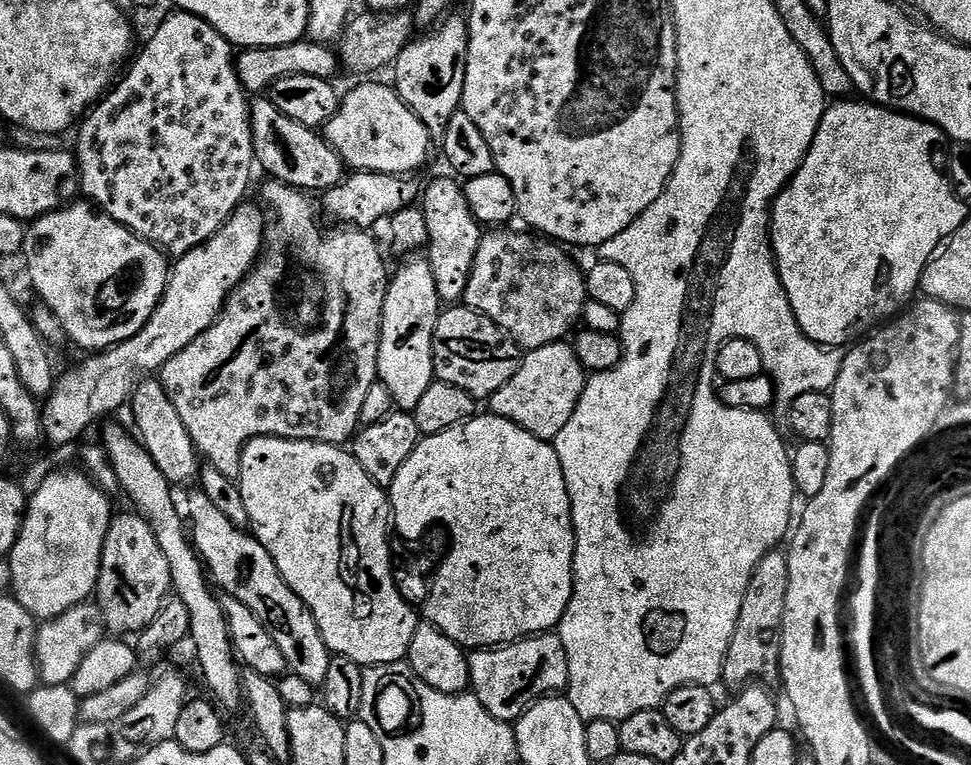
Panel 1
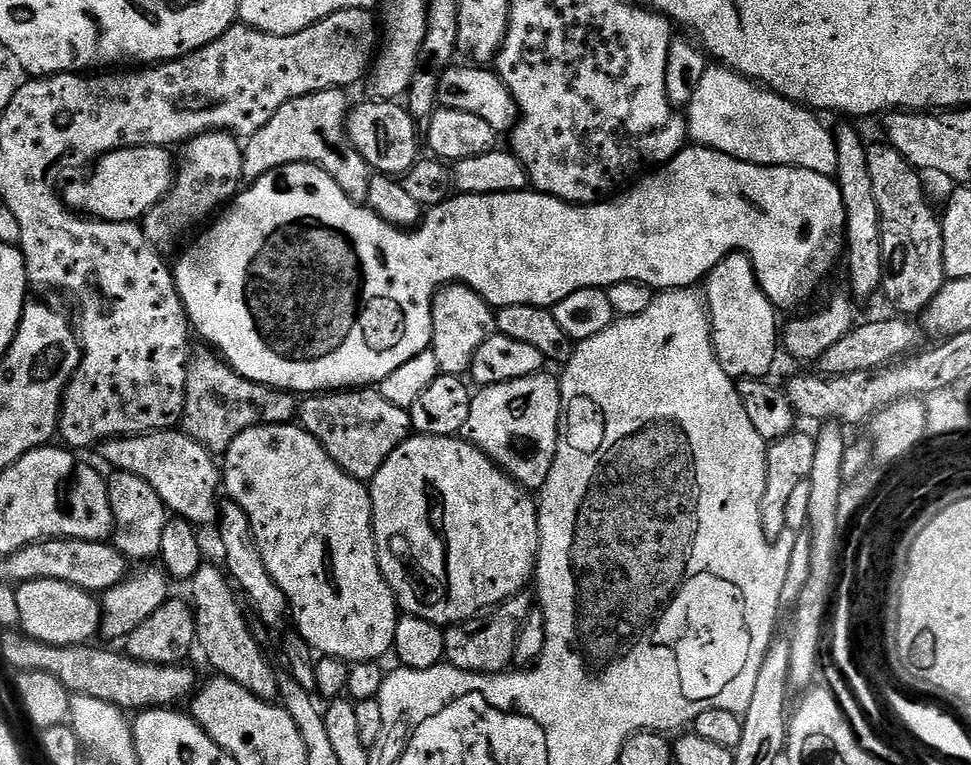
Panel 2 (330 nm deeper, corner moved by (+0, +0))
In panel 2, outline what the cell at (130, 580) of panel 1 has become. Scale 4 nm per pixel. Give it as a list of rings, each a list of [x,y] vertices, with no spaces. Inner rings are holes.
[[[113,471],[111,475],[107,477],[112,511],[111,543],[115,544],[118,551],[127,556],[129,561],[155,561],[160,555],[162,530],[166,530],[166,522],[170,519],[168,509],[164,507],[162,498],[158,498],[154,486],[150,486],[150,482],[142,482],[138,474]]]

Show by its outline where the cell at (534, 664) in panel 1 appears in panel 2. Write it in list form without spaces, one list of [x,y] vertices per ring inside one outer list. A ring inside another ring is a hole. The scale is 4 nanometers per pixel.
[[[527,591],[520,592],[509,600],[503,600],[487,614],[465,620],[463,624],[451,625],[444,633],[444,660],[458,670],[485,672],[487,676],[509,671],[513,667],[514,646],[520,626],[534,610],[533,597],[528,595]]]

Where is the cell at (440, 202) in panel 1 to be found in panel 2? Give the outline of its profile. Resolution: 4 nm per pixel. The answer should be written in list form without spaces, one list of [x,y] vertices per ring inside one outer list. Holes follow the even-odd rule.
[[[445,284],[436,290],[432,299],[432,343],[430,350],[438,358],[438,366],[445,376],[463,377],[472,367],[478,346],[496,332],[496,318],[491,304],[483,300],[465,284]]]

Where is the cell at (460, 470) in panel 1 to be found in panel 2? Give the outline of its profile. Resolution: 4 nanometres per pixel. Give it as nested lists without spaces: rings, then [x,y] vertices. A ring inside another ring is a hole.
[[[413,435],[404,440],[390,458],[378,470],[378,474],[370,481],[372,493],[372,533],[376,539],[376,557],[380,563],[382,574],[391,586],[396,596],[397,605],[407,615],[417,616],[441,626],[463,624],[502,603],[511,596],[525,591],[529,587],[536,570],[536,559],[540,553],[540,527],[538,526],[538,504],[532,500],[527,491],[521,488],[515,480],[506,475],[501,468],[497,468],[494,461],[485,452],[468,443],[467,439],[455,436],[421,436]]]

